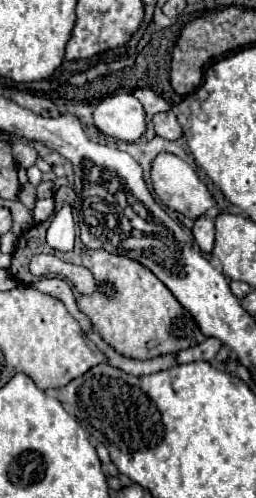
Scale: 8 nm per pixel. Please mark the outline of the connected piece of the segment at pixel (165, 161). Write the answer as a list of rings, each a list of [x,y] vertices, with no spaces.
[[[159,153],[153,161],[151,167],[151,181],[153,181],[153,189],[159,195],[159,199],[173,211],[179,211],[181,215],[189,217],[189,219],[199,219],[203,215],[207,215],[209,209],[213,209],[217,205],[215,197],[209,193],[207,185],[197,177],[197,173],[177,155],[171,153]]]

